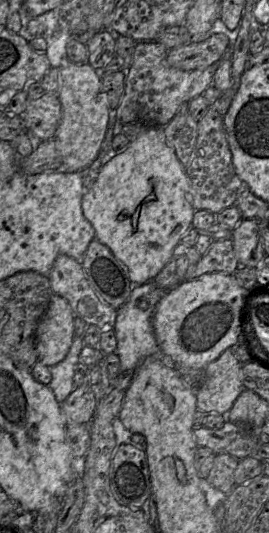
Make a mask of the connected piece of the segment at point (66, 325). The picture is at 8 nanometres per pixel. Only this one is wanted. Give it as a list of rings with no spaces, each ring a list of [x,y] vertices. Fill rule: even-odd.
[[[53,293],[35,331],[38,362],[51,368],[65,359],[74,340],[74,320],[69,303]]]

